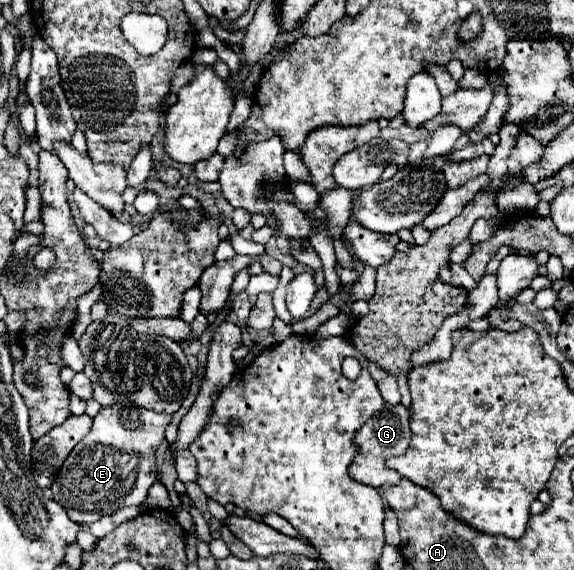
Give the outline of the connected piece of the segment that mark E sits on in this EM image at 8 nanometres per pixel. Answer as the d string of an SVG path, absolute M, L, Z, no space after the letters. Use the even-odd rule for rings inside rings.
M138 406L100 408L90 434L68 454L50 486L54 500L60 502L68 516L76 520L76 524L82 524L82 528L88 528L102 516L114 514L124 506L142 504L148 488L156 482L152 472L156 448L164 440L164 430L170 420L170 414L150 412Z

